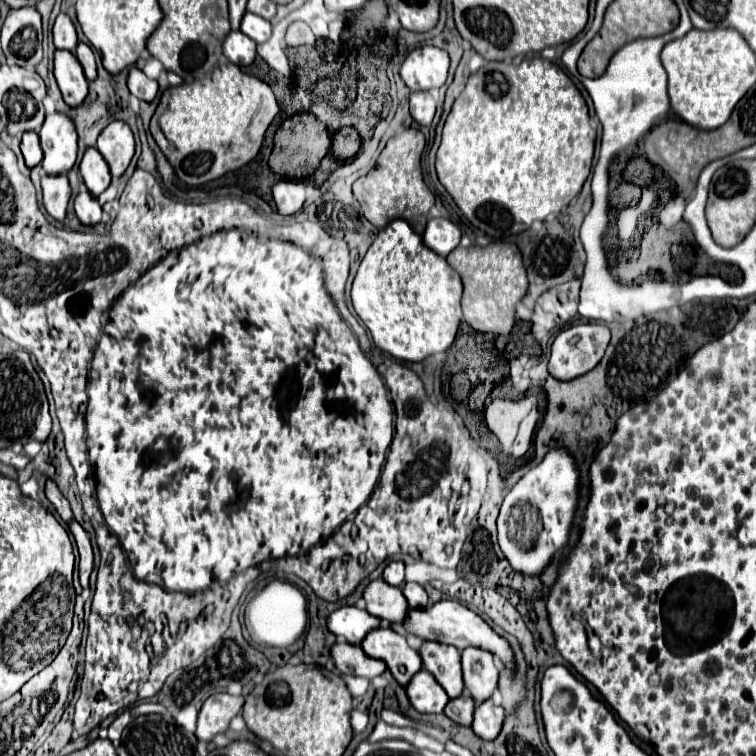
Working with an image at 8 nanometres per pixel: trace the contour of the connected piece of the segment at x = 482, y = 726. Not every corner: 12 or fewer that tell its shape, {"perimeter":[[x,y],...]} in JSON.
{"perimeter":[[490,700],[476,704],[472,730],[494,740],[504,722],[504,708]]}

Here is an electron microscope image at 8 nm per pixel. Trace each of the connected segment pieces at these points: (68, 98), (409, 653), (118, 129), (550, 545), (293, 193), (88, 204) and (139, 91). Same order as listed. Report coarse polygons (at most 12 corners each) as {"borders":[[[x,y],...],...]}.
{"borders":[[[56,50],[54,76],[68,106],[80,106],[88,80],[72,52]],[[392,628],[368,632],[362,650],[386,662],[400,686],[422,668],[420,654]],[[110,122],[96,148],[120,178],[134,156],[126,122]],[[564,448],[502,502],[498,544],[538,576],[568,542],[578,468]],[[278,182],[272,188],[280,214],[296,214],[306,200],[304,184]],[[88,190],[78,192],[74,210],[82,224],[98,224],[102,208]],[[130,68],[128,88],[132,96],[152,102],[158,82],[138,68]]]}

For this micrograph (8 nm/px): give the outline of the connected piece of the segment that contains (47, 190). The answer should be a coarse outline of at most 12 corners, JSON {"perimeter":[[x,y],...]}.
{"perimeter":[[66,174],[44,176],[46,212],[64,220],[70,200]]}

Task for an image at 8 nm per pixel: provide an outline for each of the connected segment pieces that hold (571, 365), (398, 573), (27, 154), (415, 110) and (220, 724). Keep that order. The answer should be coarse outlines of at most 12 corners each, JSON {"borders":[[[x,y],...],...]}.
{"borders":[[[604,324],[562,330],[550,374],[572,380],[604,356],[611,333]],[[390,562],[382,572],[382,580],[390,586],[402,586],[404,564]],[[24,132],[20,148],[28,168],[42,162],[36,132]],[[428,92],[410,96],[410,114],[430,126],[436,102]],[[210,696],[198,714],[196,738],[226,732],[244,706],[242,696]]]}

